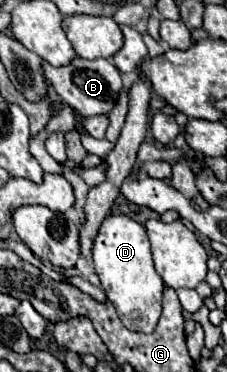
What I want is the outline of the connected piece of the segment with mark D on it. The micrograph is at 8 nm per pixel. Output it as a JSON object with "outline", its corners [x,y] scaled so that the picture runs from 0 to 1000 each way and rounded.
{"outline":[[[485,575],[449,597],[414,640],[405,694],[414,731],[449,758],[449,780],[502,817],[520,855],[546,866],[546,876],[590,892],[670,892],[714,844],[722,753],[678,726],[661,651],[634,608],[546,575]]]}

